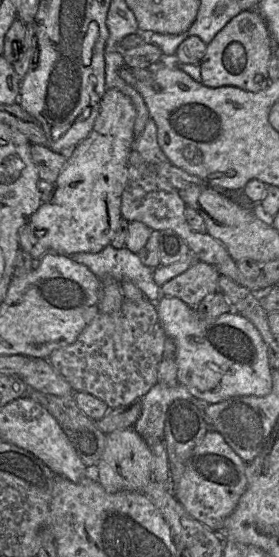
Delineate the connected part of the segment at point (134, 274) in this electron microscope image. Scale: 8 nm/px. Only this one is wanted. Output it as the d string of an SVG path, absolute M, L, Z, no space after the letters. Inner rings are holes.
M109 244L98 253L80 252L67 256L74 261L87 266L101 280L112 279L120 284L121 282L128 280L136 285L148 300L157 302L161 298L161 287L158 286L153 279L154 269L144 265L138 254L131 252L126 246L121 249L116 249Z

